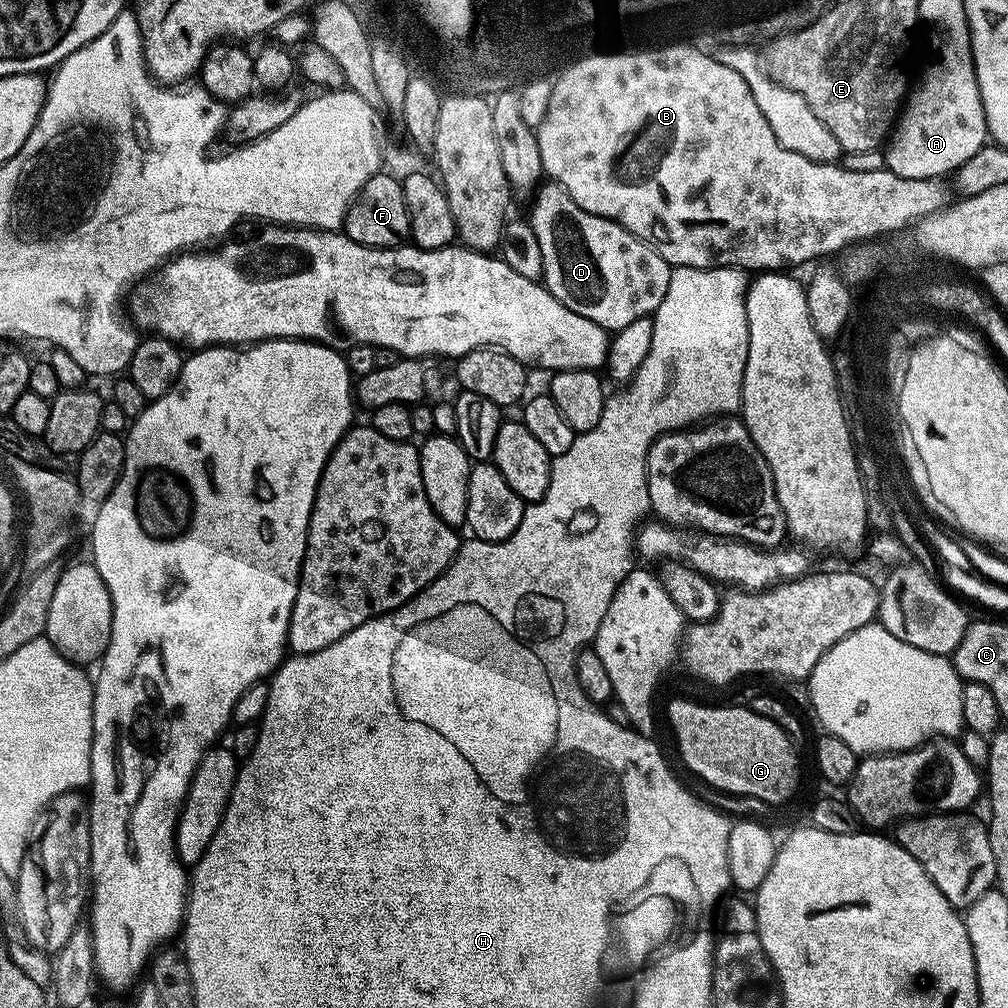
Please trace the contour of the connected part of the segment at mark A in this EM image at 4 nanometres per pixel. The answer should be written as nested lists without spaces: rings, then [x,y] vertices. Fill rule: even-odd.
[[[971,55],[932,60],[925,66],[916,89],[907,93],[883,149],[883,163],[889,172],[902,178],[944,178],[947,172],[948,175],[955,173],[962,162],[966,162],[966,158],[974,158],[974,154],[978,154],[988,139],[984,107],[980,102],[976,68]]]

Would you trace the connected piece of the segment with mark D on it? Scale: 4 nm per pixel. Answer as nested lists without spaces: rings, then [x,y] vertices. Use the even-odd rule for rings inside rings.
[[[541,183],[532,198],[530,223],[538,238],[538,246],[542,246],[542,283],[550,294],[554,294],[554,298],[558,298],[558,302],[574,310],[574,314],[582,314],[582,318],[598,322],[598,326],[612,334],[630,326],[630,322],[638,322],[638,318],[655,314],[662,298],[666,298],[673,265],[664,261],[653,245],[645,244],[633,232],[627,232],[622,225],[605,216],[595,216],[582,210],[582,206],[578,206],[578,202],[574,202],[574,198],[570,198],[568,191],[558,183]]]

